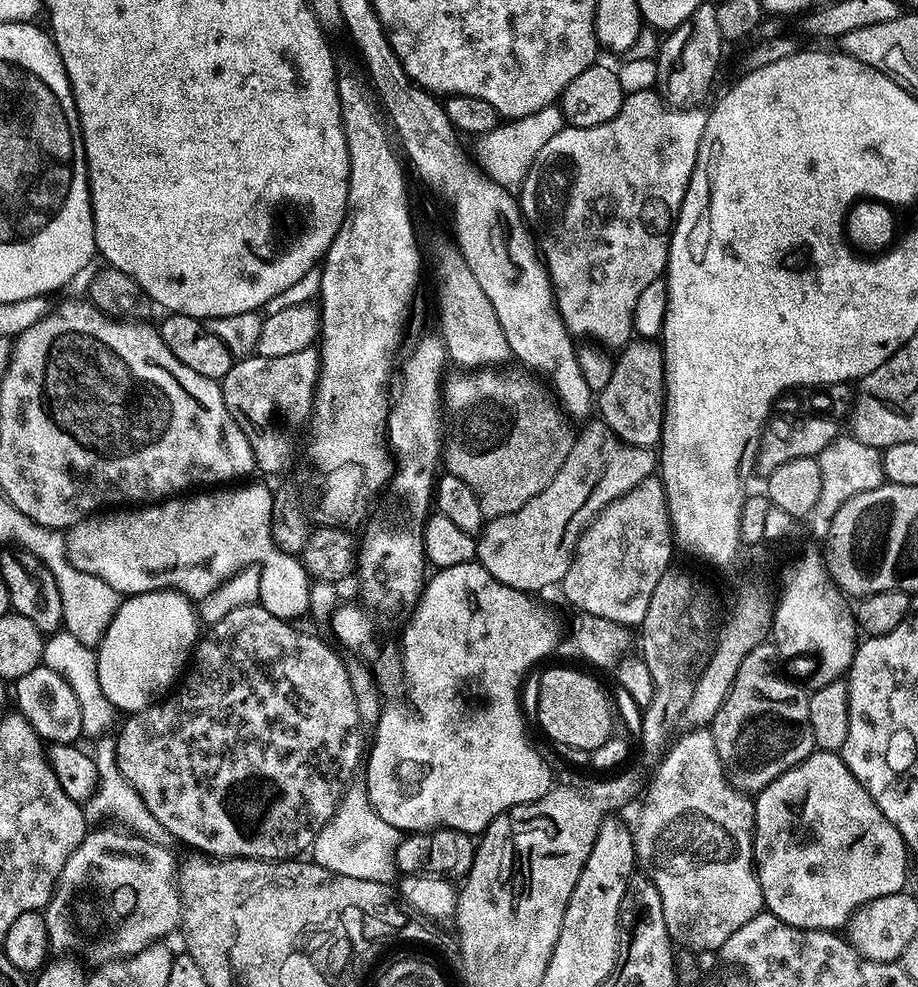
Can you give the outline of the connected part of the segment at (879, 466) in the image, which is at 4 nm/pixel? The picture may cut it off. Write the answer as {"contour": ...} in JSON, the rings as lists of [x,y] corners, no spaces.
{"contour":[[[851,435],[843,436],[832,440],[817,456],[821,471],[821,493],[818,494],[817,503],[807,517],[806,524],[809,524],[813,536],[818,540],[827,539],[830,522],[838,512],[838,507],[842,506],[842,502],[850,499],[854,494],[876,489],[885,481],[881,449],[866,446]]]}

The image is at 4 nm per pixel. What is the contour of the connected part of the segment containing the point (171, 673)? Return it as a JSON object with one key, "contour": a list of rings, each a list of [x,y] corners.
{"contour":[[[143,592],[121,599],[120,609],[95,649],[103,693],[119,713],[149,708],[177,683],[198,643],[196,624],[197,609],[183,592]]]}

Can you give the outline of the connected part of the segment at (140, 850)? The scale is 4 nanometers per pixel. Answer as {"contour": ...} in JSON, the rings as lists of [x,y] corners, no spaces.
{"contour":[[[100,826],[95,830],[89,831],[84,837],[84,841],[70,854],[66,866],[62,866],[62,874],[56,883],[56,889],[52,891],[52,897],[47,908],[43,909],[42,915],[47,923],[48,938],[51,947],[56,950],[76,950],[81,948],[90,959],[96,960],[97,965],[107,964],[109,960],[117,960],[126,956],[131,956],[138,950],[145,948],[150,943],[155,943],[167,932],[177,931],[180,918],[180,890],[178,887],[178,864],[172,861],[172,852],[162,846],[156,846],[144,838],[133,836],[131,832],[117,830],[112,826]]]}

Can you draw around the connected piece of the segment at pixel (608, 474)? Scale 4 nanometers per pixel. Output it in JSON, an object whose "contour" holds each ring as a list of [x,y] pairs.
{"contour":[[[593,419],[581,428],[584,429],[575,433],[570,454],[566,454],[566,462],[562,462],[562,470],[554,474],[550,486],[546,486],[542,494],[534,494],[534,498],[518,511],[485,523],[476,542],[476,560],[498,582],[529,594],[540,594],[551,584],[559,585],[576,554],[576,544],[585,527],[606,505],[657,471],[658,456],[653,449],[628,444],[621,436],[616,436],[614,430],[607,428],[603,420]]]}

